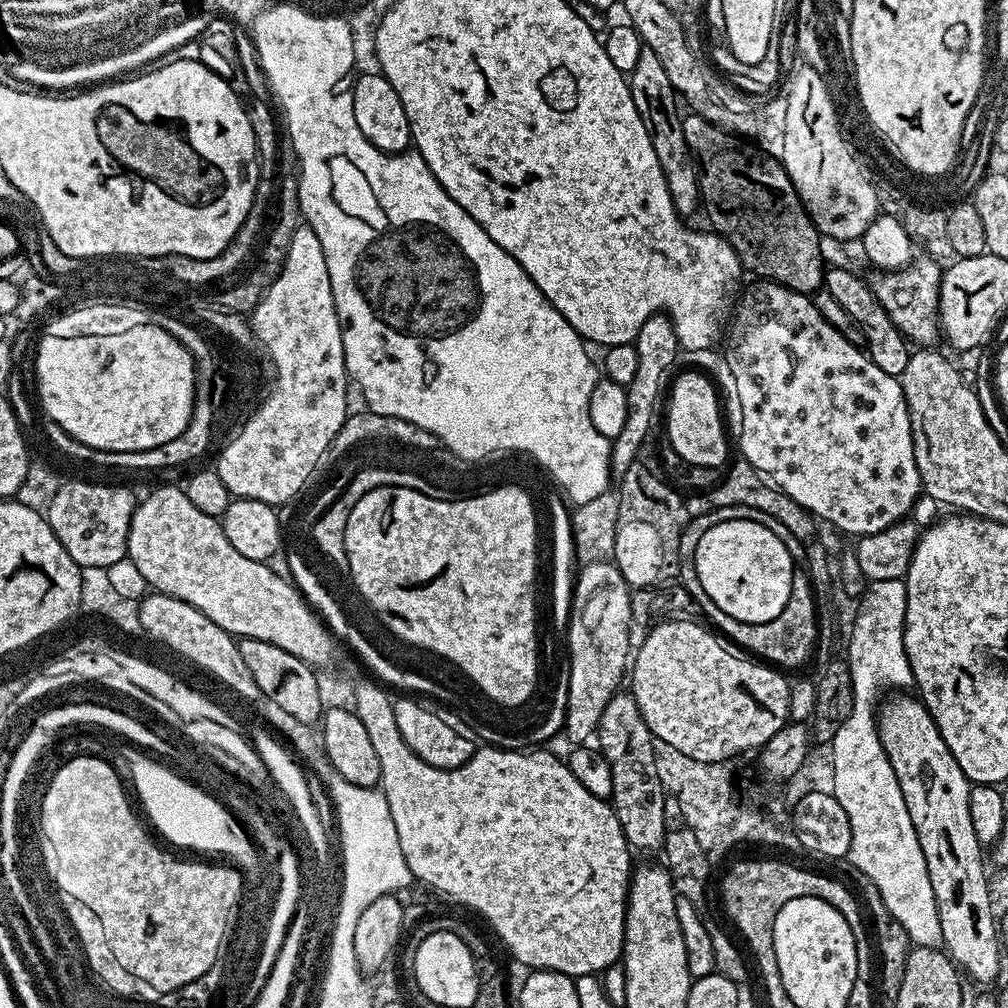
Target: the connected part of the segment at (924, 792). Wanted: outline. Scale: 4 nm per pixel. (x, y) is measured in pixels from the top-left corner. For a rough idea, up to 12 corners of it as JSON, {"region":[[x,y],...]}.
{"region":[[924,701],[876,729],[968,980],[1000,972],[970,781]]}

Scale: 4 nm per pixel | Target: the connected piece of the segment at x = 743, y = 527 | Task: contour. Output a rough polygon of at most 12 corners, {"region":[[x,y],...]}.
{"region":[[753,520],[696,547],[702,590],[738,624],[770,622],[794,561]]}

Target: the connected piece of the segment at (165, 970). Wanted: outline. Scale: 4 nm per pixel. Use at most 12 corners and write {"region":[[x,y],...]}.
{"region":[[76,756],[40,852],[125,968],[177,992],[217,963],[235,867],[163,852],[119,774]]}

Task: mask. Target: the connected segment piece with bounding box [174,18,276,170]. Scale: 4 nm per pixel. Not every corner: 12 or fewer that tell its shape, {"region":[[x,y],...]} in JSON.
{"region":[[209,19],[176,48],[177,60],[206,66],[244,103],[258,163],[276,160],[276,120],[252,96],[233,21]]}

